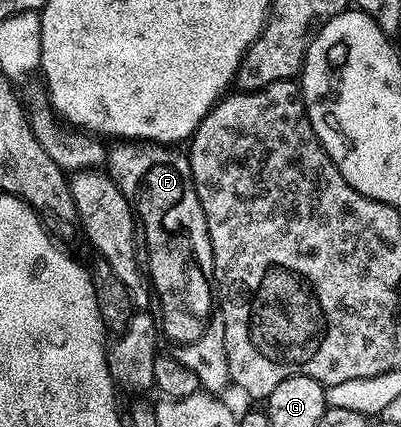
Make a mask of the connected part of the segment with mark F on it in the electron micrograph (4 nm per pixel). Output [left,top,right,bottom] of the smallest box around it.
[106,143,230,395]

